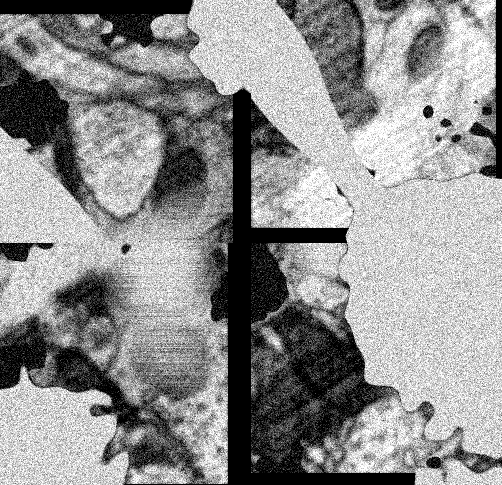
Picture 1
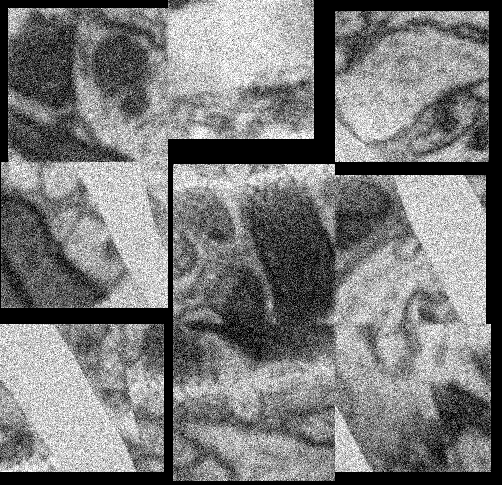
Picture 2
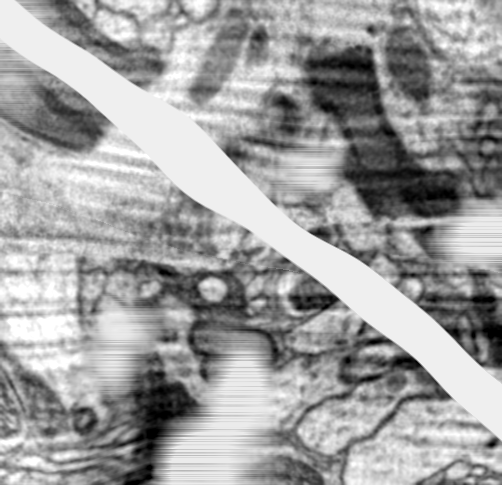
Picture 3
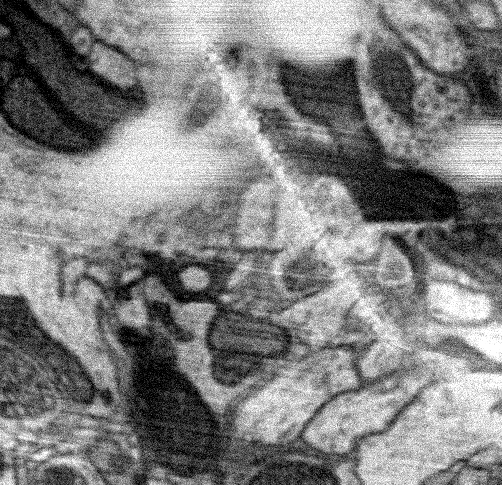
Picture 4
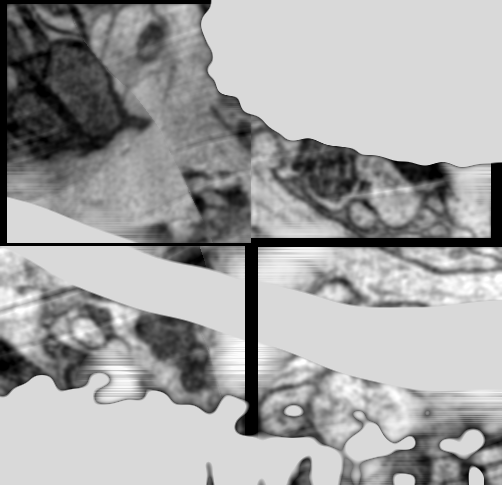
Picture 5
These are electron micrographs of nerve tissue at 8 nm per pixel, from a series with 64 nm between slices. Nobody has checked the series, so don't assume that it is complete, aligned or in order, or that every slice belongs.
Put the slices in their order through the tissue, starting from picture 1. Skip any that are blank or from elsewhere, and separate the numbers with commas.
1, 5, 2, 4, 3

